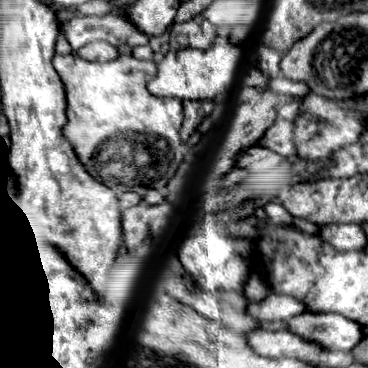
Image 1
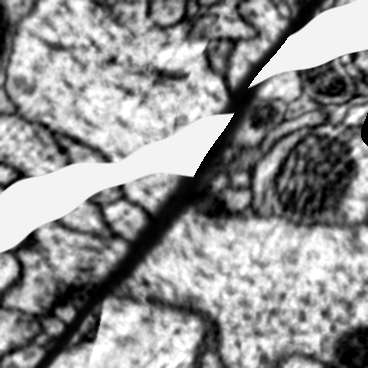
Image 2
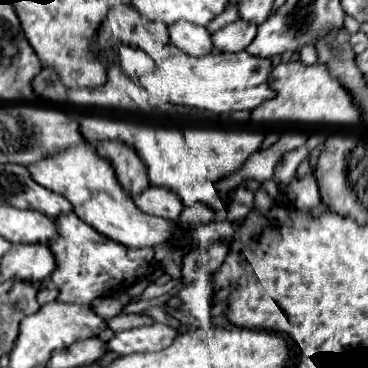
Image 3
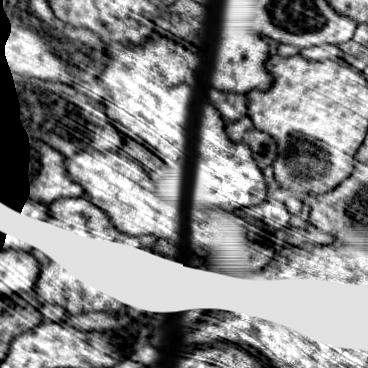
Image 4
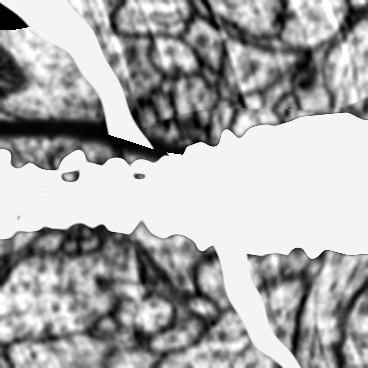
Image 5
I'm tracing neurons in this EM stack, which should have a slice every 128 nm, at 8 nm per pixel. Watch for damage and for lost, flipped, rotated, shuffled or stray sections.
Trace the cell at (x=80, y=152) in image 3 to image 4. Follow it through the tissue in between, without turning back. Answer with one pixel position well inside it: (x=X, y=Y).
(x=130, y=197)

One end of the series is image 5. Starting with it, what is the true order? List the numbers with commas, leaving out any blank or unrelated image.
5, 1, 4, 3, 2

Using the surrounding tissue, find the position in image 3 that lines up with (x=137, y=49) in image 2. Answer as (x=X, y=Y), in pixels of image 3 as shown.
(x=152, y=72)

